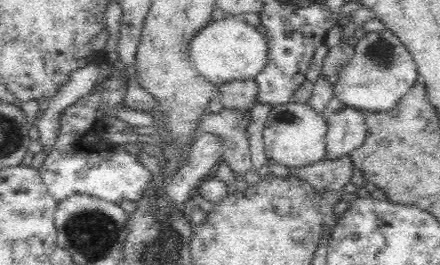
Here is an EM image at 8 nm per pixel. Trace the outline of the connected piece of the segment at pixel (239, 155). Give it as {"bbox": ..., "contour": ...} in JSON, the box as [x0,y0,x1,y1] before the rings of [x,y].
{"bbox":[197,109,252,178],"contour":[[[223,109],[219,113],[206,113],[197,120],[199,132],[215,134],[222,143],[223,156],[235,178],[242,178],[252,168],[250,157],[250,126],[251,115],[237,109]]]}

